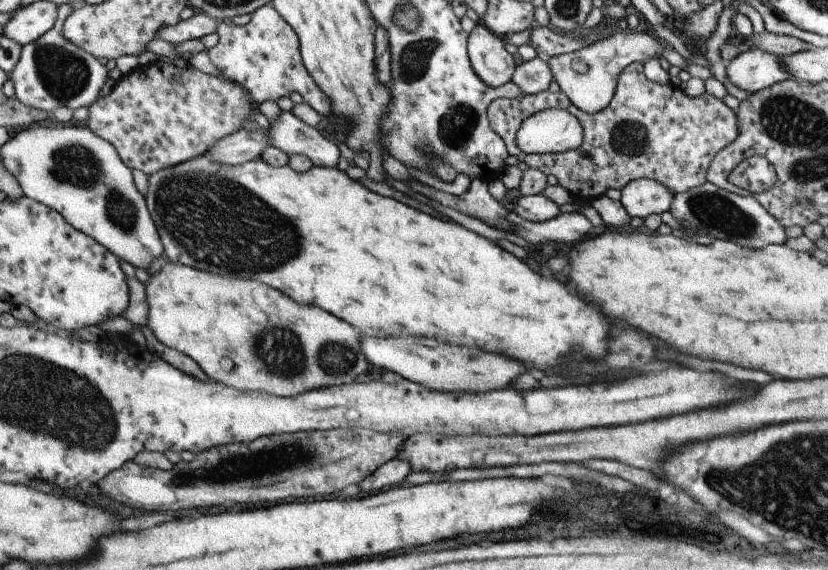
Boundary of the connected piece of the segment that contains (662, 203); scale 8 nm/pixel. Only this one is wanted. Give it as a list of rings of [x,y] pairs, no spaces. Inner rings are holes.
[[[640,178],[628,182],[620,190],[619,202],[630,217],[644,219],[649,215],[667,212],[673,197],[674,194],[663,183]]]

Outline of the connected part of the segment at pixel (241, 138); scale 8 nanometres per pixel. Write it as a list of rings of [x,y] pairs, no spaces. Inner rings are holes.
[[[262,128],[239,129],[217,141],[203,155],[228,165],[238,165],[259,158],[261,151],[270,146],[268,134]]]

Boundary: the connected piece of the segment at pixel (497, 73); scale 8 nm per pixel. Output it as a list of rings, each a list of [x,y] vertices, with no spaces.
[[[479,21],[466,38],[468,61],[474,74],[490,87],[509,82],[516,67],[512,54],[505,51],[504,43]]]

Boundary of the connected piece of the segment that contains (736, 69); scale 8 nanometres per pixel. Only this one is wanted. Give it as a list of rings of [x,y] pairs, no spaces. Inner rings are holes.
[[[743,49],[724,67],[731,84],[745,92],[754,93],[772,84],[793,79],[786,73],[779,55],[761,49]]]

